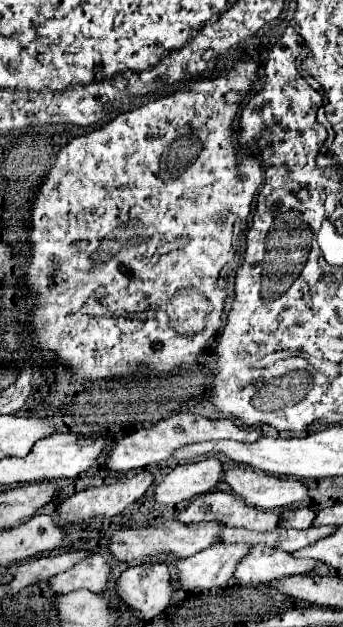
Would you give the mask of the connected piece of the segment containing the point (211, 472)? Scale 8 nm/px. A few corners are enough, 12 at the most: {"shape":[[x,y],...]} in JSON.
{"shape":[[215,457],[177,465],[157,483],[169,507],[209,493],[223,465]]}

